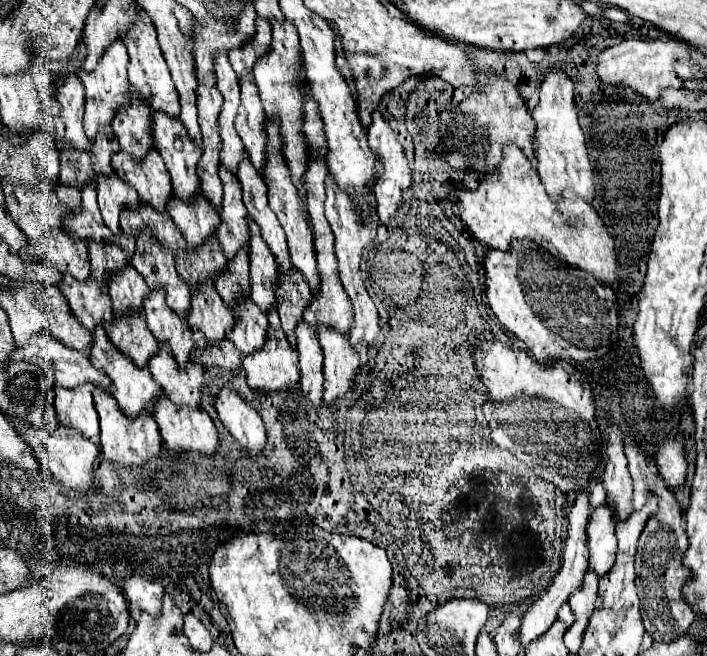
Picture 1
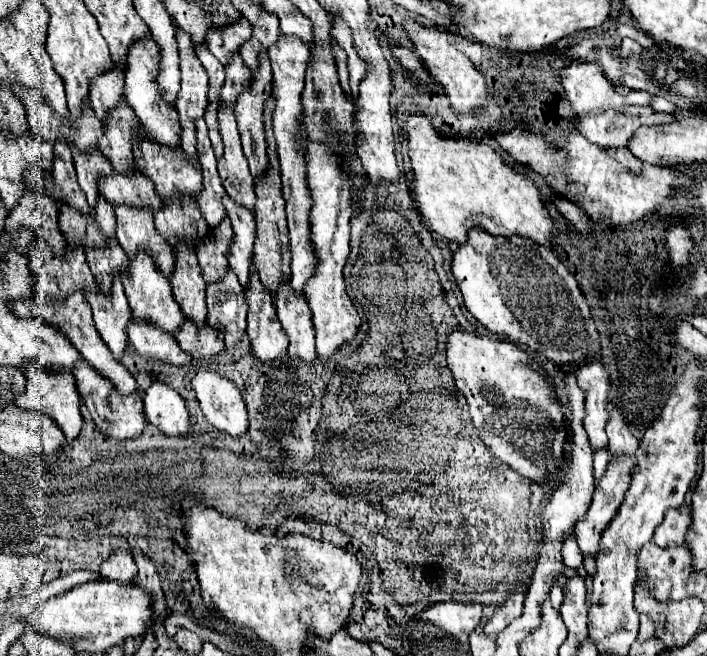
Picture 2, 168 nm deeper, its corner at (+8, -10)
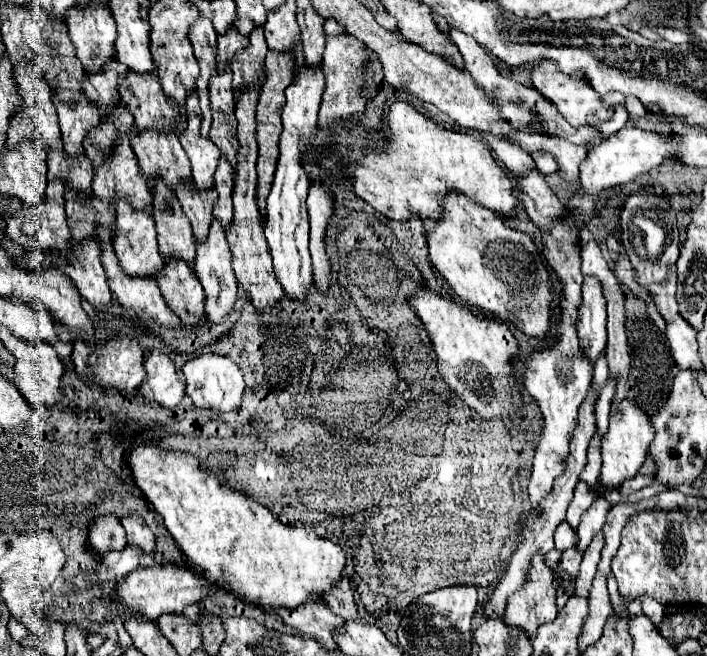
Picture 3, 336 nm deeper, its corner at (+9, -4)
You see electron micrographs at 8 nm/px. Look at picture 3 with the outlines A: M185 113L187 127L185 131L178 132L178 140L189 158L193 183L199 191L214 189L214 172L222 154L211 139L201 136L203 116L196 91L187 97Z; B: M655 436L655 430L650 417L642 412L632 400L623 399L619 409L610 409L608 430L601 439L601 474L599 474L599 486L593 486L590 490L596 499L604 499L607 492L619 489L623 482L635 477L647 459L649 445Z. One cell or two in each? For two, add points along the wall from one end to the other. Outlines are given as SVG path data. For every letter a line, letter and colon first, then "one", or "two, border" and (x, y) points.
A: one
B: one

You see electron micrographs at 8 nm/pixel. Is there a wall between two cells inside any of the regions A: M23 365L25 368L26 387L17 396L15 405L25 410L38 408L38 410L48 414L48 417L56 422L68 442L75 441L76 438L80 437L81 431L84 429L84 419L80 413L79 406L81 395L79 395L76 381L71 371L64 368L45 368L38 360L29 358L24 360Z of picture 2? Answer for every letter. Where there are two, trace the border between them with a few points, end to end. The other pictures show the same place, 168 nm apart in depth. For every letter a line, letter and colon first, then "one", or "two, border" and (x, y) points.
A: one

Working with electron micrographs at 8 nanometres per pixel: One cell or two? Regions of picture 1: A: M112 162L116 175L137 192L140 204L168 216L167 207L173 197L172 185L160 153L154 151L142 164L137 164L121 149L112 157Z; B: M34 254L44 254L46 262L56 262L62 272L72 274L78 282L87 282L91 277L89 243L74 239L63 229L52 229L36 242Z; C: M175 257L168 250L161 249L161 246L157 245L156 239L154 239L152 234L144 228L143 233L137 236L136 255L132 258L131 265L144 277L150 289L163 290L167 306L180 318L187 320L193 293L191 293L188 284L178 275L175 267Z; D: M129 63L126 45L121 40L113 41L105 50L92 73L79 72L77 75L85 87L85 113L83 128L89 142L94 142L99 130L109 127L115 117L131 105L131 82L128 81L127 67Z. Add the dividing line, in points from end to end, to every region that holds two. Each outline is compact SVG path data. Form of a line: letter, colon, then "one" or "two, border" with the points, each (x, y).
A: one
B: one
C: one
D: one

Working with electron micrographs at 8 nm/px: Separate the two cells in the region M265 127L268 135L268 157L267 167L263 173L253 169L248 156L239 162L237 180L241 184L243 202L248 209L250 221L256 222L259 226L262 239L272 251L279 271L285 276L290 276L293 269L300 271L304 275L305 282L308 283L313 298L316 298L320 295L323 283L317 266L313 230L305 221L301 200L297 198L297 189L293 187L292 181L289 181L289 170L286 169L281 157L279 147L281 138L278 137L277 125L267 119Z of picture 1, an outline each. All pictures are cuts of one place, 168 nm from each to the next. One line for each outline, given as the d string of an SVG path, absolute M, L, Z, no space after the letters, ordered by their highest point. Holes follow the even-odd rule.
M267 119L265 120L265 127L268 135L268 157L267 167L263 170L262 175L264 176L265 183L267 183L269 205L278 217L278 221L280 221L280 225L284 230L294 269L304 275L305 282L308 283L313 298L316 298L320 295L320 289L323 283L317 266L316 251L313 243L313 230L311 229L311 225L305 221L301 200L297 198L297 189L293 187L292 181L289 181L289 170L286 169L285 162L283 162L281 157L281 149L279 147L281 138L278 137L277 125Z
M249 157L239 162L237 180L241 184L244 205L248 209L250 221L256 222L261 231L262 239L276 259L278 269L285 276L293 272L293 264L288 249L287 238L278 221L278 217L270 208L267 197L267 183L258 170L253 169Z

